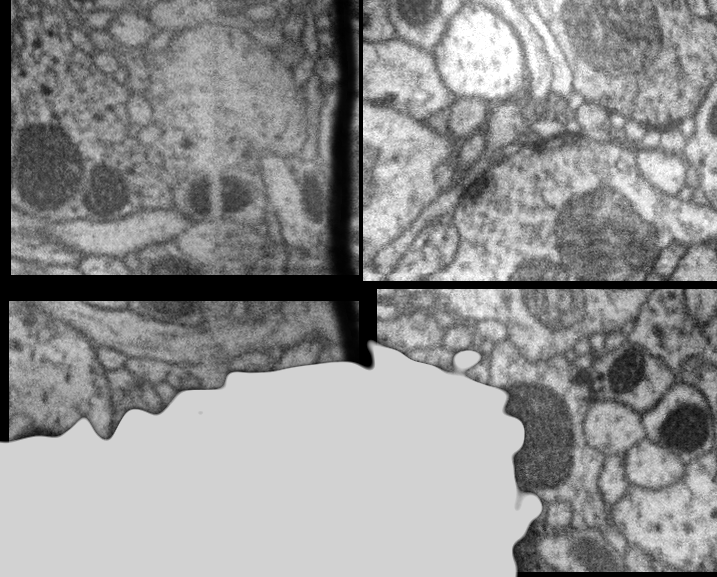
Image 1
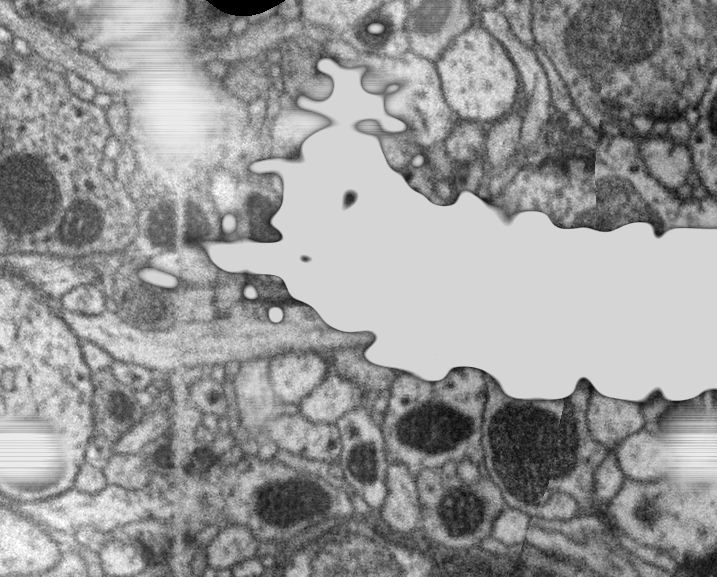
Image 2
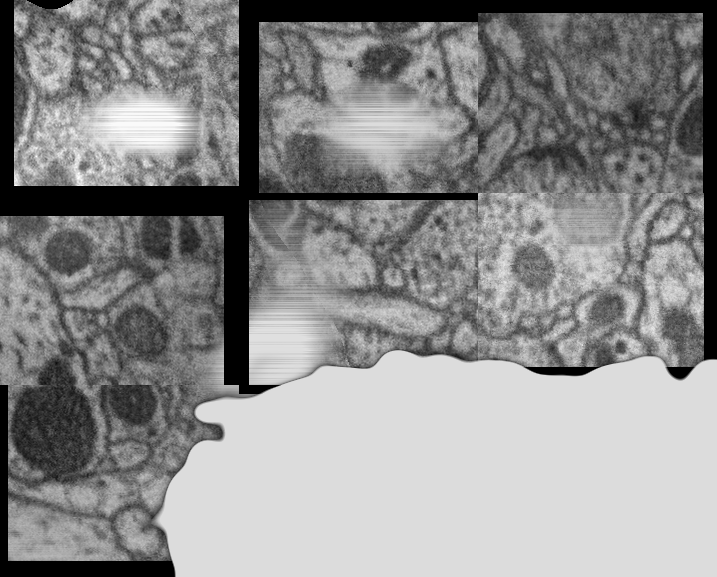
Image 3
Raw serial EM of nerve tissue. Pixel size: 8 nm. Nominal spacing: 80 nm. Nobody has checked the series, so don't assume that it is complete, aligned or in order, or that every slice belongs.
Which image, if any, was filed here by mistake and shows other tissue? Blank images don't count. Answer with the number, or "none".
none

